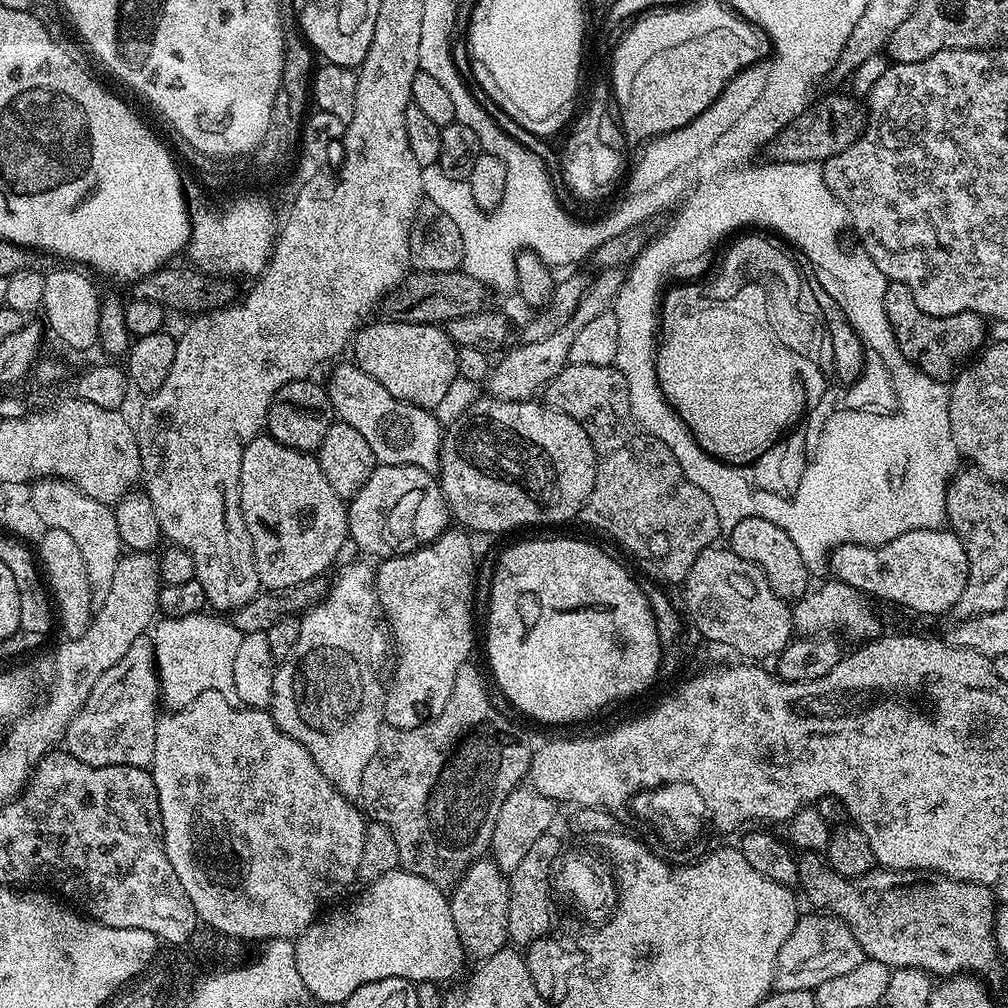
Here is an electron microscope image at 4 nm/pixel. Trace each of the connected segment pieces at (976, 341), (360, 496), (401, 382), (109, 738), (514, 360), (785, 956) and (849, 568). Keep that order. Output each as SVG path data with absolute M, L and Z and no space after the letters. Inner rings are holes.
M890 282L886 286L884 305L886 306L886 318L894 330L894 338L898 342L898 350L902 350L902 354L906 354L906 358L911 364L918 366L918 370L922 370L922 374L926 374L930 378L945 382L951 381L956 373L985 347L985 317L973 312L950 314L949 316L931 316L926 314L922 310L918 310L918 306L914 302L914 294L906 286L902 286L902 282Z
M380 464L370 474L370 478L366 478L366 486L362 486L362 490L358 490L358 494L347 501L346 507L351 543L353 545L356 543L362 551L369 552L370 555L376 556L375 558L410 554L437 540L450 527L448 503L440 489L439 479L418 466Z
M403 318L397 320L380 320L377 324L368 322L357 331L350 344L350 352L353 352L354 363L374 382L386 386L390 394L396 400L404 400L407 404L416 404L419 408L436 410L436 407L448 396L452 383L457 383L458 358L456 357L457 346L448 336L447 331L440 324L412 323Z
M147 635L139 636L122 658L90 690L82 710L64 731L63 747L90 766L138 766L148 768L154 758L156 703L162 700L156 652Z
M623 267L597 271L591 277L588 293L582 298L582 302L574 310L574 314L566 322L566 326L562 326L562 330L554 330L554 334L550 334L538 342L517 343L516 348L509 347L499 357L501 360L497 364L495 361L494 367L491 369L486 381L487 395L498 400L532 400L535 392L537 395L568 363L570 342L574 342L574 334L578 334L578 330L582 330L582 326L586 326L586 322L598 318L598 314L607 312L613 307L616 295L624 285L625 275Z
M827 914L812 915L816 916L801 915L797 919L792 933L778 950L774 984L779 990L814 990L822 982L826 982L826 978L838 978L838 974L854 970L854 966L858 966L866 958L862 946L858 946L852 936L851 928L839 918Z
M927 528L898 534L898 538L885 540L879 546L840 544L830 553L830 572L846 586L863 592L865 597L877 596L880 600L901 604L902 607L909 608L912 612L921 612L924 616L940 616L943 612L951 613L958 598L962 598L962 590L966 590L968 559L966 550L962 550L962 542L956 537L955 532L944 528Z

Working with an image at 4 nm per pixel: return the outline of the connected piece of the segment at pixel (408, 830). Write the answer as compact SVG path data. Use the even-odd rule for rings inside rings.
M466 663L458 670L450 702L446 702L442 714L417 728L385 727L381 731L378 750L374 750L374 758L370 758L370 766L362 774L358 797L363 811L370 816L372 812L371 819L386 826L394 836L399 867L445 890L455 888L464 871L491 849L498 810L502 810L502 802L523 781L520 779L529 775L532 766L533 749L492 705L484 676L474 664Z

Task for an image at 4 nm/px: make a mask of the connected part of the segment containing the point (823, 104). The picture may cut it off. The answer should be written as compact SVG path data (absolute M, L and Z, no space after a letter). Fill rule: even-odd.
M836 92L833 94L833 96L824 96L815 101L805 112L802 113L798 118L794 118L794 122L790 122L788 125L786 125L779 134L777 134L776 137L773 138L769 142L769 144L766 146L766 153L768 152L767 159L769 161L775 162L777 164L793 164L794 162L806 162L807 164L814 164L817 162L823 162L825 160L829 160L831 156L837 156L838 154L842 154L842 150L846 150L850 145L852 145L858 137L863 134L865 127L866 127L866 112L865 109L862 107L861 101L860 104L855 95L847 94L848 96L843 96L842 93Z

